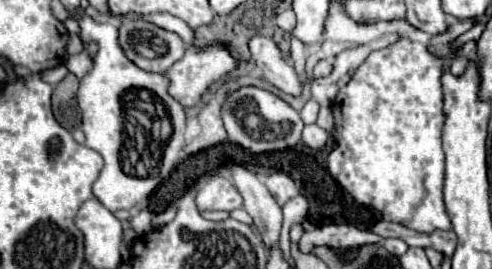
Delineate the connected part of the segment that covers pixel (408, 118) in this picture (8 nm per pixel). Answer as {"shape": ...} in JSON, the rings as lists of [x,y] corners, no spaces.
{"shape":[[[403,38],[387,48],[371,52],[337,94],[335,130],[339,132],[339,144],[327,158],[329,174],[355,198],[355,202],[371,206],[383,216],[383,220],[403,224],[415,232],[451,230],[451,220],[443,204],[445,154],[441,132],[445,114],[441,76],[443,60],[429,52],[425,44]]]}

